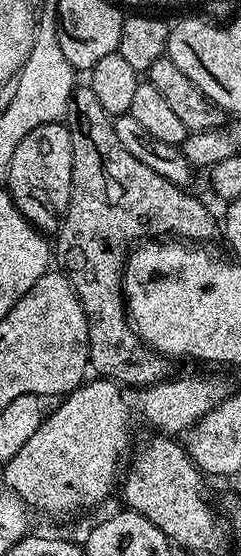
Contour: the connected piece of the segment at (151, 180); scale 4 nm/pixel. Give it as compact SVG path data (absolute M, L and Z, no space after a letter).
M90 86L76 87L71 94L71 106L69 109L69 127L71 129L71 141L73 142L73 178L71 179L71 193L69 194L67 213L64 214L63 223L60 224L58 233L53 240L53 260L62 273L67 276L73 290L76 292L77 298L80 300L81 306L84 308L85 318L88 320L88 358L90 360L90 367L92 369L96 368L99 371L96 373L104 380L113 380L116 384L133 388L147 388L151 384L159 384L162 380L168 379L167 364L169 364L169 360L163 353L155 351L148 344L144 344L142 338L132 328L127 315L125 297L123 295L122 273L129 255L129 243L127 244L127 240L143 242L152 236L155 238L186 238L191 242L207 242L207 239L214 234L215 228L217 232L217 220L211 217L210 210L191 193L191 190L169 182L169 178L161 178L161 174L149 170L149 166L145 166L145 162L137 162L137 158L133 158L133 154L129 154L129 150L125 150L125 146L121 146L121 141L117 138L115 125L112 123L112 120L111 115L105 110L105 106L101 106L101 102L97 102L97 94L93 94Z

